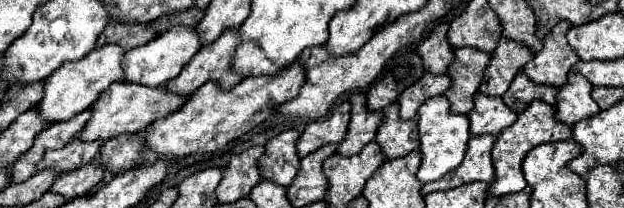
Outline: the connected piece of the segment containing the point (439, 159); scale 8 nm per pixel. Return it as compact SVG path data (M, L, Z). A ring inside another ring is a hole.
M433 96L427 98L417 110L417 126L419 126L419 140L421 140L421 168L417 178L425 184L431 180L439 180L451 168L457 168L465 156L467 140L469 140L469 122L461 114L451 114L447 106L447 98Z

